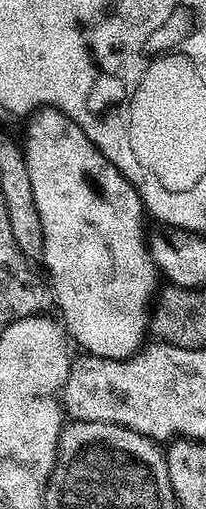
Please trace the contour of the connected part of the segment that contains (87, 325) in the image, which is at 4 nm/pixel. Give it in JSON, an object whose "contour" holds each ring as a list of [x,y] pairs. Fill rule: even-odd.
{"contour":[[[43,109],[31,115],[28,123],[30,125],[26,128],[26,140],[24,139],[28,178],[32,178],[32,195],[36,197],[36,210],[40,210],[40,226],[44,226],[42,260],[44,265],[46,264],[47,270],[50,271],[48,284],[52,289],[53,303],[56,308],[62,311],[62,316],[60,315],[61,323],[64,325],[69,339],[75,345],[78,343],[83,348],[83,353],[108,358],[109,360],[127,360],[130,356],[137,355],[143,345],[147,343],[146,330],[148,334],[148,329],[152,324],[152,305],[155,303],[156,293],[160,288],[160,285],[158,286],[160,273],[150,253],[148,231],[146,232],[148,216],[143,209],[142,199],[139,198],[138,191],[130,185],[128,178],[124,178],[124,174],[120,174],[120,170],[116,170],[116,166],[112,166],[112,162],[108,162],[108,158],[104,158],[104,154],[91,142],[88,134],[84,134],[84,130],[80,130],[62,112],[57,112],[54,109]]]}

